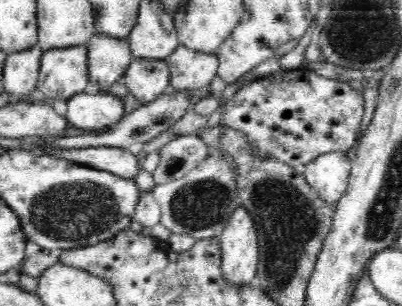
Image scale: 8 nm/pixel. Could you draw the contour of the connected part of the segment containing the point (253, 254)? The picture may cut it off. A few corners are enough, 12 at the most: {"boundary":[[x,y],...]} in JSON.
{"boundary":[[239,206],[219,239],[224,280],[250,285],[259,239],[250,213]]}

